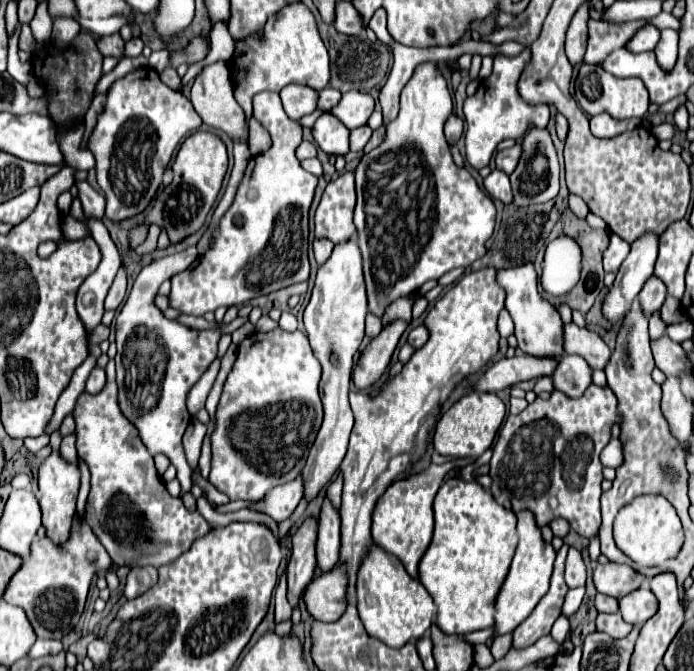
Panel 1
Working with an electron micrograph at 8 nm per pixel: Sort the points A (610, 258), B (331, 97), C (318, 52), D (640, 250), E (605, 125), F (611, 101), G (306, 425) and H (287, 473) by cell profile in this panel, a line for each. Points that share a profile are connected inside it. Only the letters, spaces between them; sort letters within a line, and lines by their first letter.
A
B
C
D
E
F
G H

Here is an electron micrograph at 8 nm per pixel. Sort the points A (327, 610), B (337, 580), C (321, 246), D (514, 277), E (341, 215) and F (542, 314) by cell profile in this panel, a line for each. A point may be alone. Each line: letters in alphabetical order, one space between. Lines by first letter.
A B
C
D F
E

